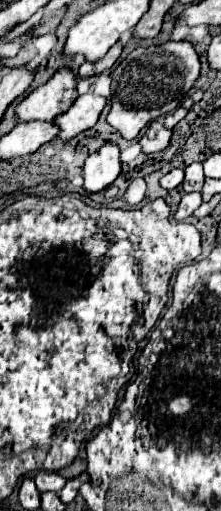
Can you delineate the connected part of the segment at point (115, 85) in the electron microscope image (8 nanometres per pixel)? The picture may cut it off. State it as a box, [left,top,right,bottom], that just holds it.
[107,41,199,139]

